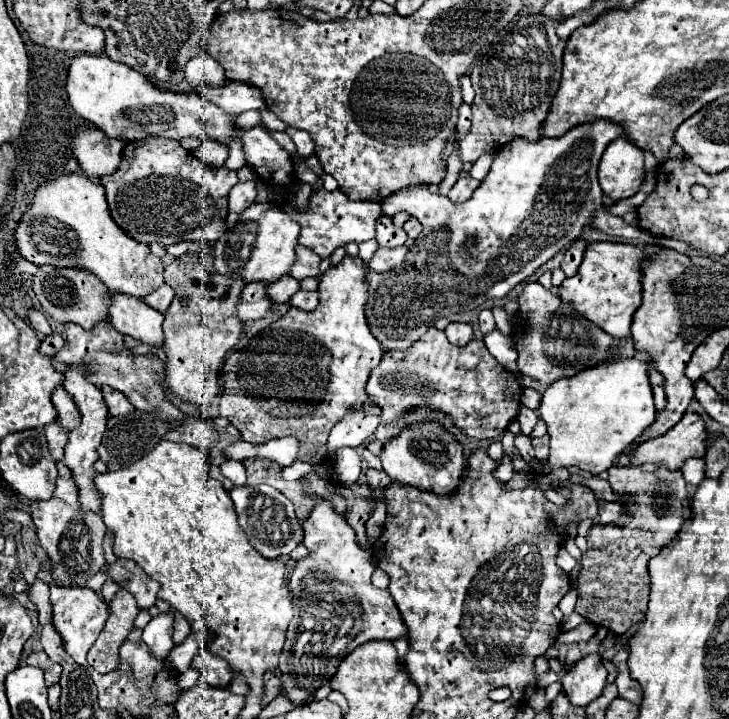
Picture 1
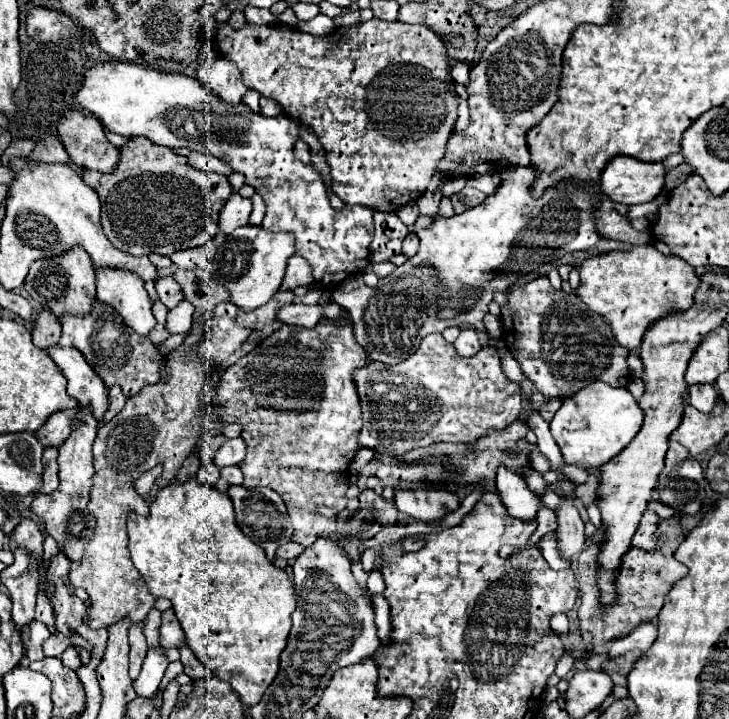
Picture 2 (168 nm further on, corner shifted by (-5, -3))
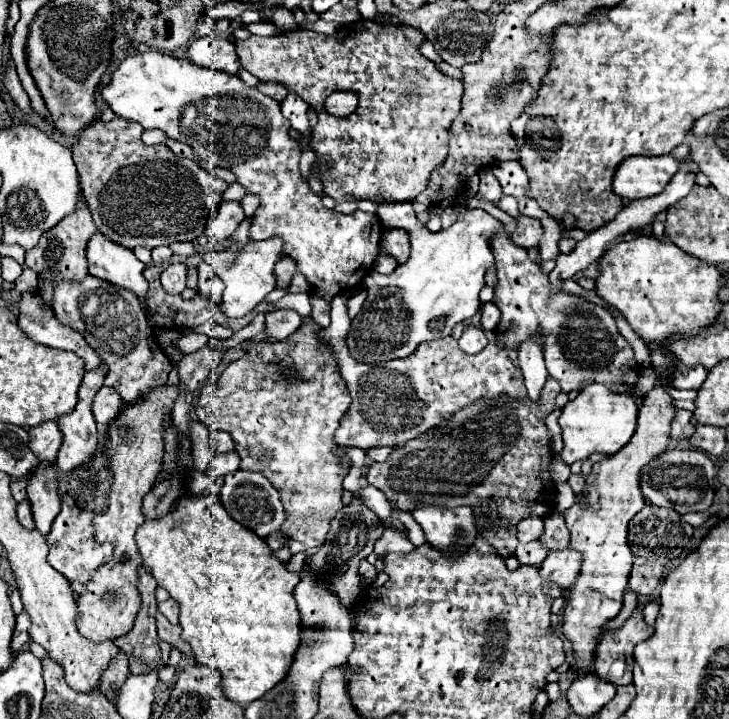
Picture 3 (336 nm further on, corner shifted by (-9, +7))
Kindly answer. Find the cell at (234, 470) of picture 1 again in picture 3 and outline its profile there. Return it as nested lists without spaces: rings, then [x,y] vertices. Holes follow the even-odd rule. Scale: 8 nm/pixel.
[[[235,451],[231,453],[217,453],[211,467],[209,467],[209,475],[215,479],[219,475],[227,475],[231,471],[239,469],[239,457]]]

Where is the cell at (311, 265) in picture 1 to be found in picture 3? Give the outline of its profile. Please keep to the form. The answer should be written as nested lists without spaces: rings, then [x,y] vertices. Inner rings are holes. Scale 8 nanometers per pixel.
[[[283,257],[277,265],[275,265],[275,275],[277,275],[277,287],[287,289],[293,275],[297,271],[297,263],[291,257]]]

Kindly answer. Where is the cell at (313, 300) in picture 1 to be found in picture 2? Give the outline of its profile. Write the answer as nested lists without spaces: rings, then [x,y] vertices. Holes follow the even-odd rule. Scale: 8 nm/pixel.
[[[332,302],[328,305],[285,305],[277,311],[277,319],[285,325],[297,325],[297,327],[315,327],[321,317],[336,319],[342,312],[342,307]]]

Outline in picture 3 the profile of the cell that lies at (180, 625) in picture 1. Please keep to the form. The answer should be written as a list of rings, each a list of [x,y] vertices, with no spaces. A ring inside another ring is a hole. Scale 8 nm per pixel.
[[[167,599],[163,603],[159,603],[159,611],[173,623],[179,625],[179,605],[173,599]]]

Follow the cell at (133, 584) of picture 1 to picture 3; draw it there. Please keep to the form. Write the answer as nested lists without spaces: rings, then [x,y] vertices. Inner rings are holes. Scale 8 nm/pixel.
[[[163,385],[161,389],[149,389],[145,397],[139,397],[135,403],[127,405],[121,415],[117,415],[107,427],[107,469],[113,473],[113,483],[107,493],[107,511],[93,517],[95,541],[99,545],[111,543],[115,547],[115,555],[109,563],[97,569],[89,583],[87,593],[77,599],[77,627],[81,635],[91,641],[117,639],[129,629],[133,629],[133,621],[141,607],[141,593],[137,593],[137,569],[143,563],[135,545],[135,531],[145,521],[145,513],[141,509],[143,497],[151,491],[163,467],[163,431],[165,417],[171,415],[173,403],[181,391],[181,385]]]

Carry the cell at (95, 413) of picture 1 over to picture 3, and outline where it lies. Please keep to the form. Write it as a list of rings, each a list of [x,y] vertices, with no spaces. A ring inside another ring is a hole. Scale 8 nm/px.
[[[23,293],[19,307],[19,327],[35,341],[51,348],[73,351],[85,361],[87,369],[95,369],[101,365],[97,353],[85,343],[81,333],[61,325],[51,311],[41,309],[39,293]]]

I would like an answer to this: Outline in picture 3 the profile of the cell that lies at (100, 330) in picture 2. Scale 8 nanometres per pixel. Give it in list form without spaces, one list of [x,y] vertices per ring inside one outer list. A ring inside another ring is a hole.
[[[91,275],[81,283],[61,281],[55,285],[53,311],[61,325],[79,331],[85,341],[95,349],[95,353],[109,369],[105,385],[117,389],[123,401],[133,403],[151,387],[167,383],[173,365],[165,351],[157,345],[155,333],[153,329],[149,329],[147,317],[131,291]]]

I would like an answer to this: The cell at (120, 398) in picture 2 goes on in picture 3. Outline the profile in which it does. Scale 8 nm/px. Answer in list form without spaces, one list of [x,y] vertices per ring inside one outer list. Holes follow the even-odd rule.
[[[103,387],[95,399],[93,399],[93,415],[95,415],[95,421],[99,427],[105,427],[109,425],[109,421],[113,421],[113,417],[119,415],[123,407],[123,401],[121,401],[121,395],[115,391],[115,389],[109,389],[109,387]]]

